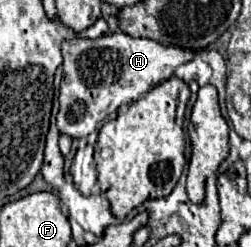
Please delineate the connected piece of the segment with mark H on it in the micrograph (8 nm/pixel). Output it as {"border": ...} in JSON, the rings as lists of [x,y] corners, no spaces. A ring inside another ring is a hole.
{"border":[[[109,34],[105,38],[71,38],[63,40],[63,80],[59,86],[59,114],[57,128],[71,140],[89,136],[95,126],[113,114],[119,106],[135,102],[153,84],[171,78],[175,68],[193,60],[195,50],[175,44],[161,44],[151,38],[133,38],[129,34]]]}

